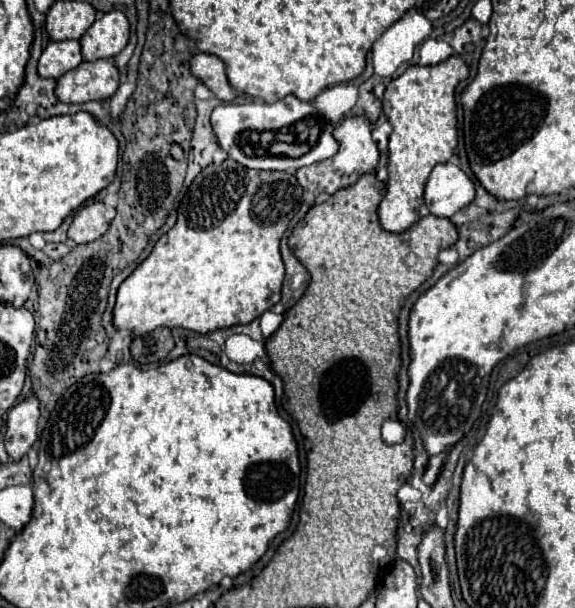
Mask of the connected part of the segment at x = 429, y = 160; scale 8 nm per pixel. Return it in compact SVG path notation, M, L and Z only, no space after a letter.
M452 55L438 65L426 65L426 67L410 65L400 77L392 79L386 85L384 115L388 117L390 125L392 125L392 133L390 133L390 143L388 143L388 183L386 183L386 193L378 207L380 225L386 231L402 233L420 219L418 209L424 203L422 189L426 185L426 177L430 175L430 169L434 169L434 165L438 165L442 161L448 161L452 157L452 153L456 151L458 133L456 133L454 89L466 77L468 77L468 67L466 67L464 59L460 55Z

